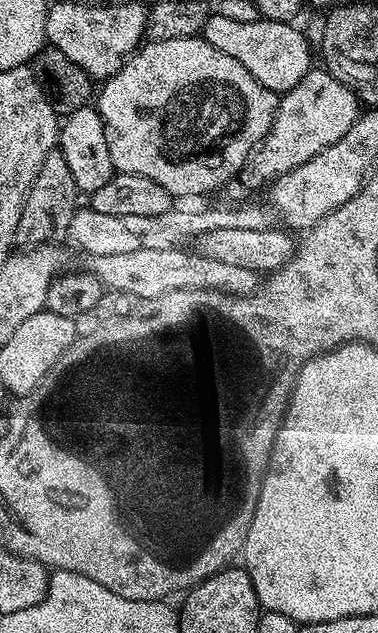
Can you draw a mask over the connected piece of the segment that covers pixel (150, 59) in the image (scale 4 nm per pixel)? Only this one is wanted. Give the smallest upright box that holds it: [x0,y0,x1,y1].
[94,35,280,199]

